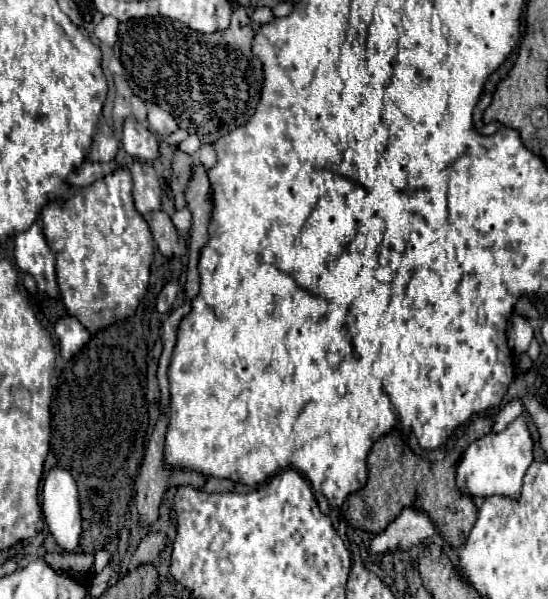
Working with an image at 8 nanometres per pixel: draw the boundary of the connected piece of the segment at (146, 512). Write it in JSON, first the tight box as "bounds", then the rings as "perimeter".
{"bounds":[135,413,205,525],"perimeter":[[[161,413],[159,419],[157,419],[157,425],[155,425],[155,431],[149,439],[149,445],[147,445],[147,451],[145,451],[145,459],[143,459],[139,471],[135,480],[135,501],[137,501],[137,509],[139,509],[139,517],[141,517],[141,523],[147,525],[147,523],[155,523],[157,521],[157,511],[159,511],[159,505],[161,501],[165,499],[165,493],[171,489],[171,487],[187,486],[191,485],[201,489],[203,483],[205,483],[205,477],[197,471],[179,471],[179,467],[169,467],[165,463],[165,433],[167,433],[167,425],[169,425],[169,415],[167,413]]]}

